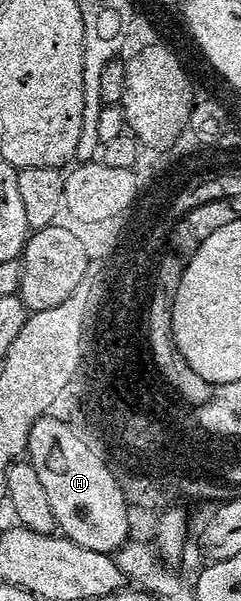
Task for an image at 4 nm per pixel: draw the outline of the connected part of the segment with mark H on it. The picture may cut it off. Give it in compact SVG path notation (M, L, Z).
M40 418L32 425L25 454L36 469L36 477L40 477L40 485L44 485L44 493L48 493L57 530L84 549L113 556L131 538L123 484L118 484L95 448L82 447L66 431L65 418L50 418Z

